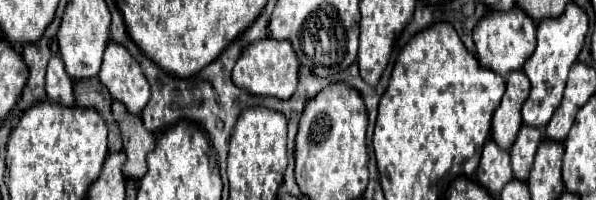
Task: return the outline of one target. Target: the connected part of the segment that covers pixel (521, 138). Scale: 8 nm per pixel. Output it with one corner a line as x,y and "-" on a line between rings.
521,126
517,140
513,144
513,148
509,150
511,154
511,164
513,164
513,174
517,180
525,182
529,178
529,170
533,166
533,158
537,152
537,146
541,142
543,134
539,128
533,126

